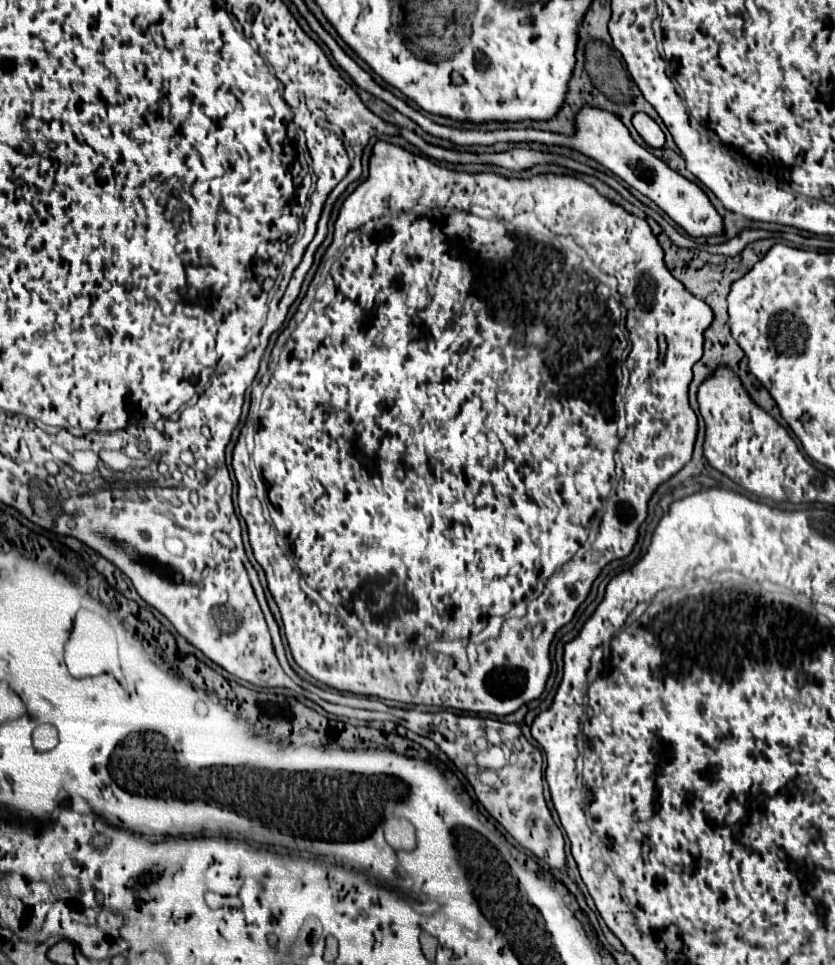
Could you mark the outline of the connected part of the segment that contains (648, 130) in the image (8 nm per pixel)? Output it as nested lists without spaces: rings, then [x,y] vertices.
[[[637,112],[633,114],[633,126],[635,130],[641,134],[641,138],[653,146],[653,148],[661,148],[665,144],[665,134],[663,130],[657,126],[657,122],[653,118],[649,118],[645,112]]]

